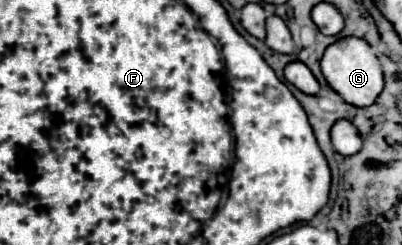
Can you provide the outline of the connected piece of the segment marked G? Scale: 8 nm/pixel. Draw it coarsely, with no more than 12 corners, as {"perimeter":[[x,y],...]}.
{"perimeter":[[340,38],[322,56],[330,88],[370,106],[384,88],[378,56],[362,38]]}

